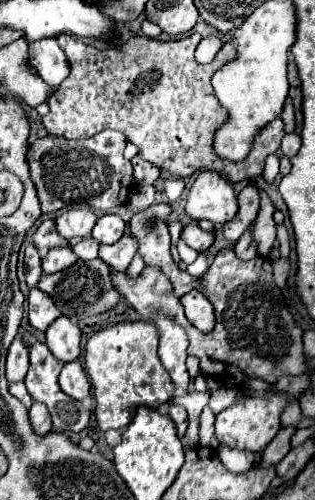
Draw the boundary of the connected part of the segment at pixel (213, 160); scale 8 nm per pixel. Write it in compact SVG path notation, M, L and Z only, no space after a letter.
M69 34L57 36L57 42L69 60L71 74L63 80L63 84L59 86L59 92L51 96L51 110L47 116L43 116L43 126L53 136L63 136L63 138L71 140L71 138L91 138L97 132L107 130L107 128L121 130L127 136L127 140L139 148L139 156L143 160L167 170L175 178L187 178L193 172L205 168L205 170L217 170L217 172L227 170L227 176L231 176L233 182L261 176L265 158L269 154L275 154L275 150L281 144L281 138L285 134L283 122L279 118L275 118L269 126L263 126L263 130L259 130L259 134L253 138L251 152L247 154L247 158L243 162L233 164L233 162L221 160L213 150L215 132L227 120L227 110L219 104L219 100L213 92L211 76L219 68L223 68L227 62L237 58L237 50L235 50L233 42L225 42L221 52L207 66L197 64L197 60L193 56L197 44L201 42L201 34L191 34L191 36L179 38L179 40L167 40L167 42L153 40L147 36L135 36L121 50L113 50L113 48L97 50L93 46L83 44L81 40L75 40Z

